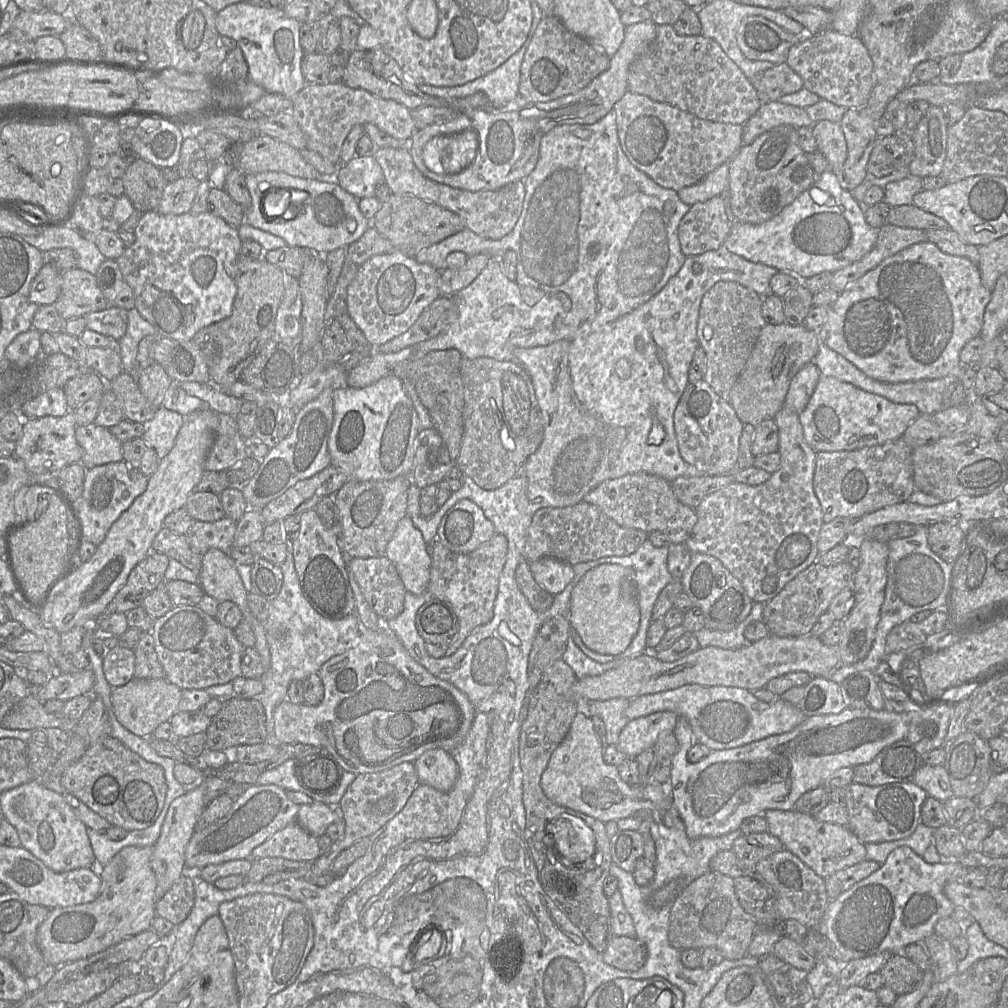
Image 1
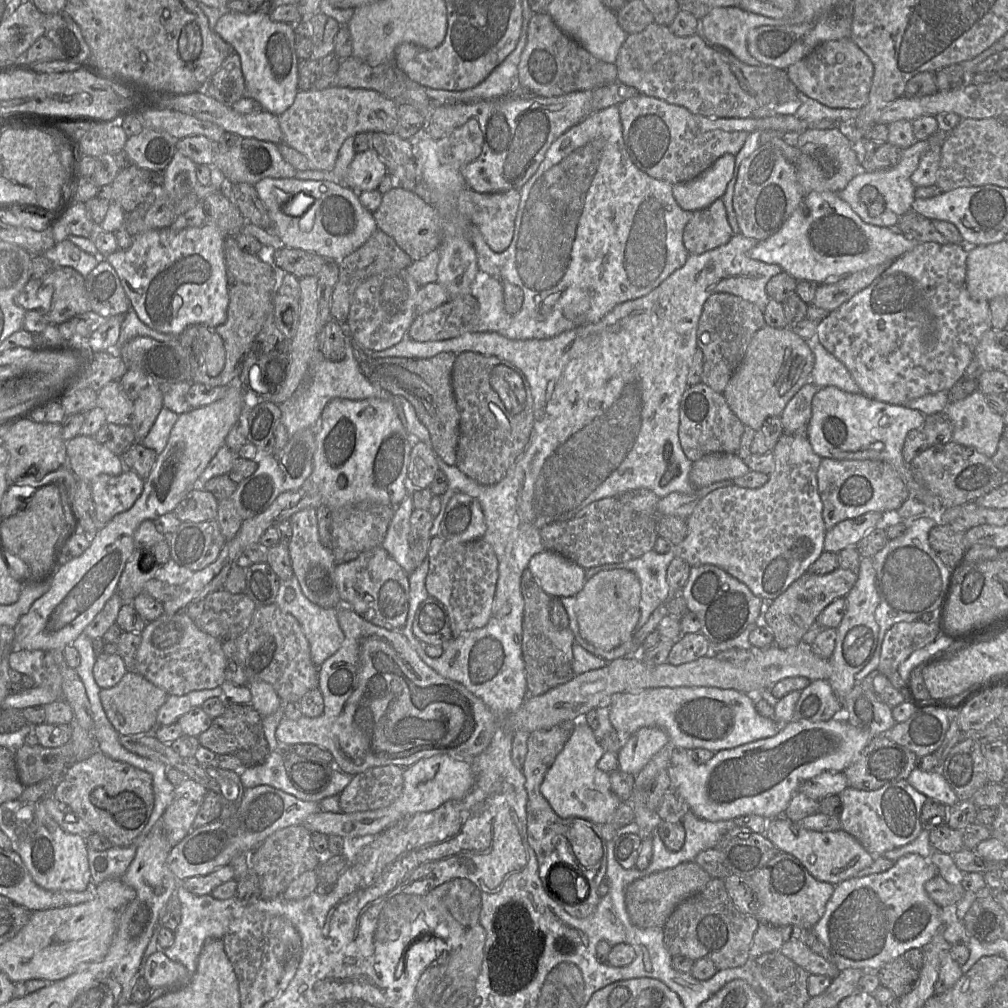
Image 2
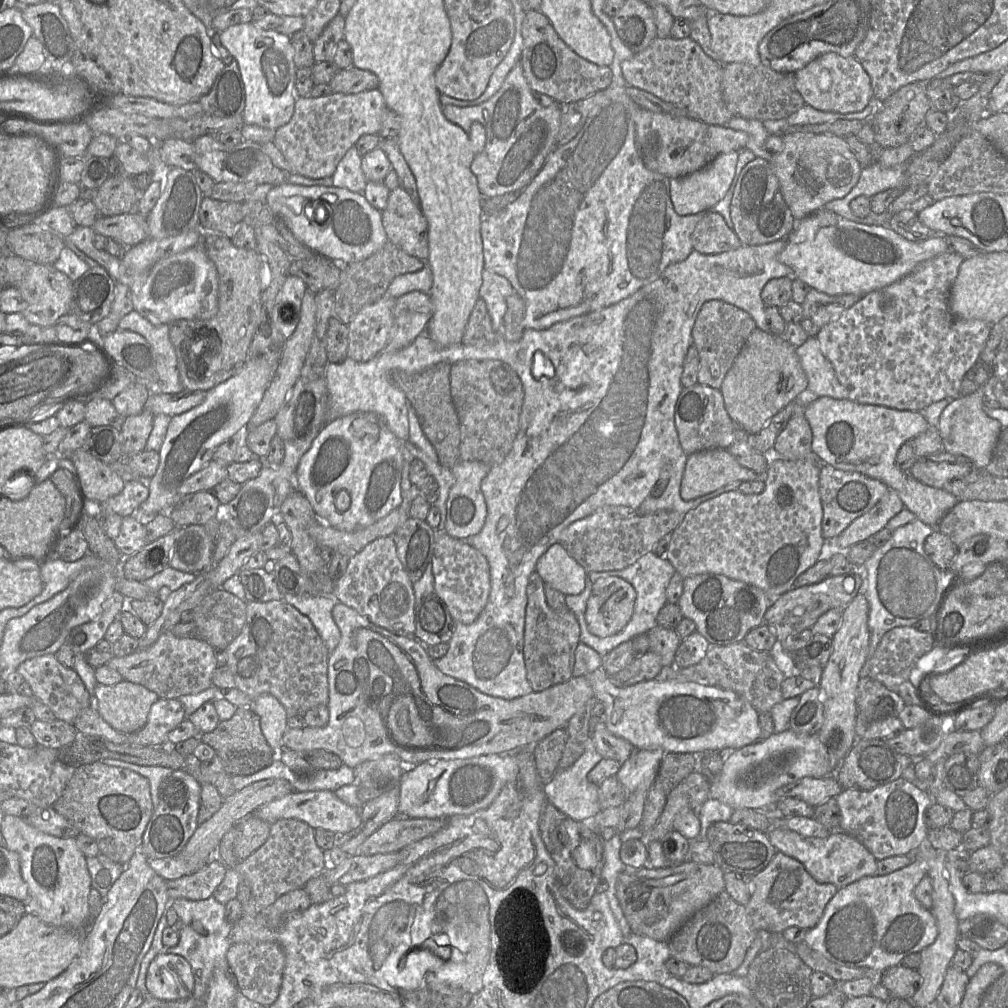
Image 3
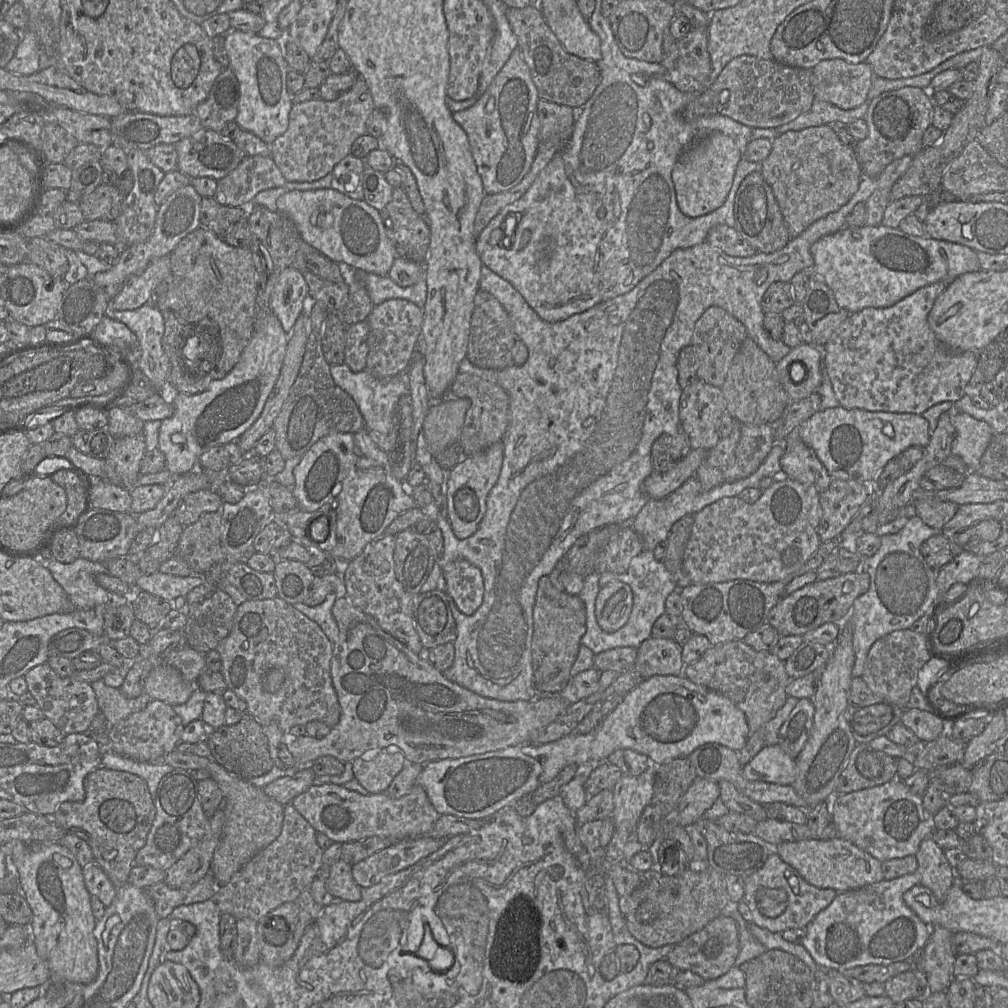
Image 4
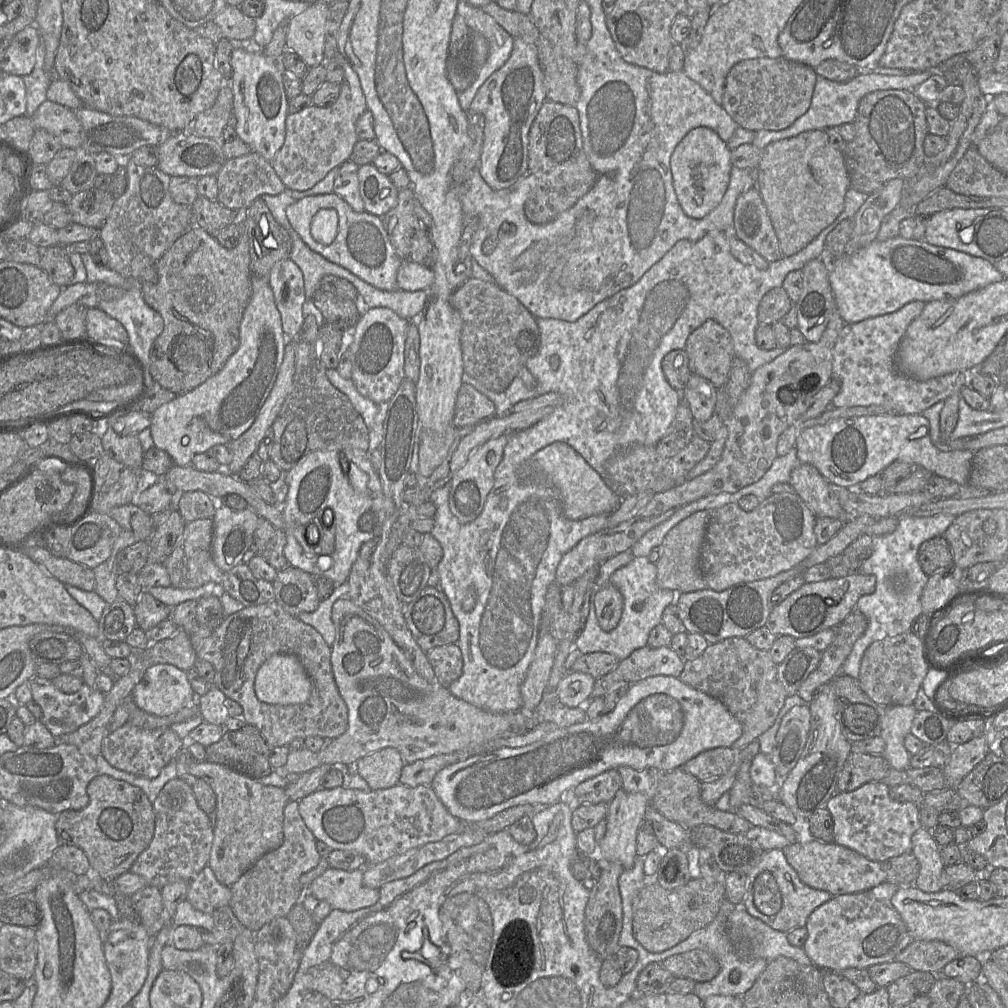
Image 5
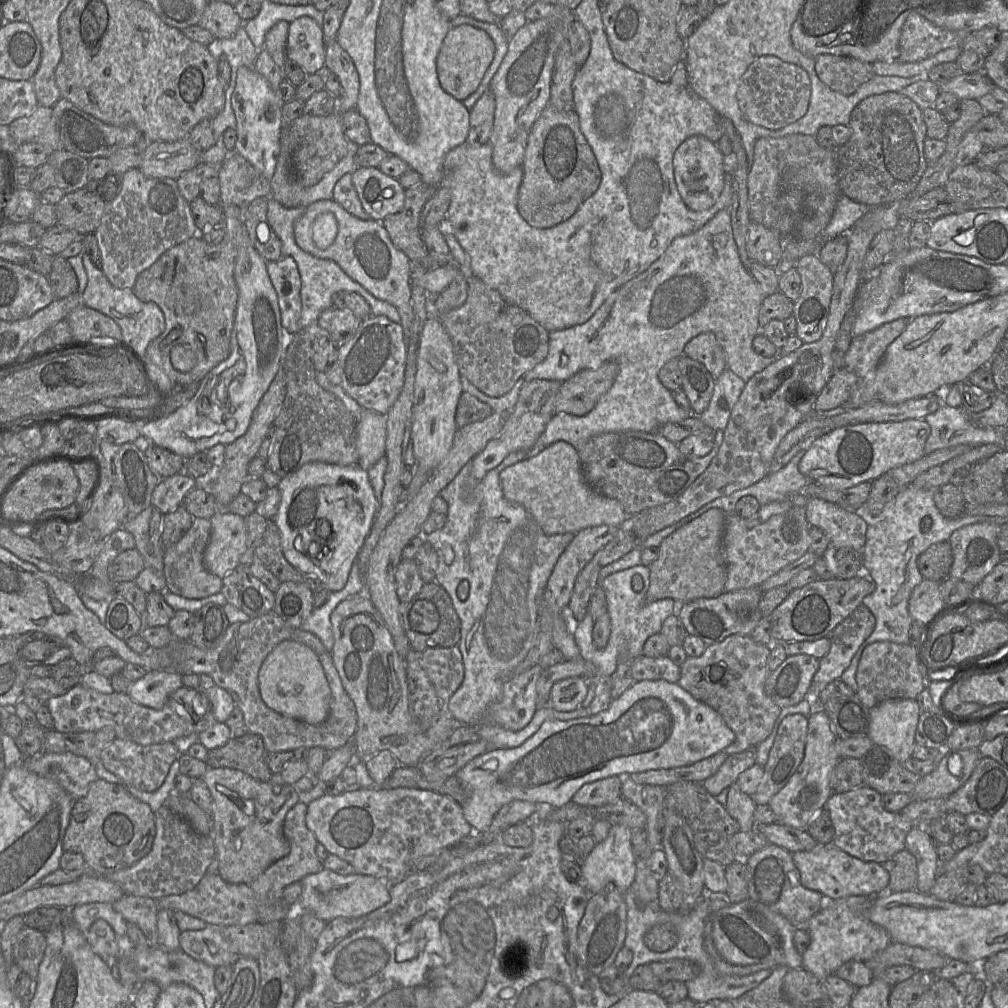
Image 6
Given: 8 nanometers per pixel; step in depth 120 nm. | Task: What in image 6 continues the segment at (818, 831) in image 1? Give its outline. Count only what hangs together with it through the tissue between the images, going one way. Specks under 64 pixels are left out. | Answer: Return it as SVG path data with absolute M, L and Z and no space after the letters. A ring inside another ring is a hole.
M817 845L808 851L792 853L803 887L822 894L826 900L848 896L875 897L888 891L889 874L880 863L862 861L833 845Z

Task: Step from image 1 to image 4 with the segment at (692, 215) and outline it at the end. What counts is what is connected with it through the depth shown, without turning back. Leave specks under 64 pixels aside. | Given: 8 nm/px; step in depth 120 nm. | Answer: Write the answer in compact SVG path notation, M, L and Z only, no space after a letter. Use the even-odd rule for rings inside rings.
M720 224L713 227L707 235L706 241L733 257L750 257L757 253L736 231L734 227Z

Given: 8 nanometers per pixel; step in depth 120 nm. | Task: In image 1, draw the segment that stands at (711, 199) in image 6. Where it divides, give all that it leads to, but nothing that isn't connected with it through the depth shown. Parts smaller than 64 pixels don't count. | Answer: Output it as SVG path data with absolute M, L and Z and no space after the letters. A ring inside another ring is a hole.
M725 162L706 175L698 183L682 188L677 192L682 202L689 206L705 202L722 193L726 193L729 175L729 163Z

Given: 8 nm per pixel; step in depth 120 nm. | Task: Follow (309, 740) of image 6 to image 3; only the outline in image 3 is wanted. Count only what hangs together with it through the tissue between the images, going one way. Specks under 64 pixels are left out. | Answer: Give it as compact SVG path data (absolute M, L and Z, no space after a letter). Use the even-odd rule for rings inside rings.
M283 599L268 602L247 602L246 621L240 634L226 647L226 665L232 672L236 688L253 701L262 694L274 696L284 706L287 720L303 715L318 705L328 705L328 660L330 652L310 619Z

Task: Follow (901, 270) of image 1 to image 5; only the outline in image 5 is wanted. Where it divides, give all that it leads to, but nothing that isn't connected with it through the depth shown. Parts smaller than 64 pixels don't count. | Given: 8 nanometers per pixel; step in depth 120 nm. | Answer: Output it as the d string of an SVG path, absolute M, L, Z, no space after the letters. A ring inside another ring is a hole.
M912 301L895 312L844 325L833 349L832 379L839 381L841 386L832 401L834 407L875 405L897 415L922 414L924 410L970 384L968 372L958 371L919 381L898 369L896 353L900 340L925 304Z

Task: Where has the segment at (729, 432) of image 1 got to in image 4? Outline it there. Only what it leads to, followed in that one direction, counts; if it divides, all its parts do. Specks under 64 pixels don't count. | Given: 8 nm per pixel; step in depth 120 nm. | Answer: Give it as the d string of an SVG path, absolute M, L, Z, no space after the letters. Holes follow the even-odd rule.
M696 379L682 389L679 420L690 449L708 451L719 442L718 425L725 412L726 402L720 388Z

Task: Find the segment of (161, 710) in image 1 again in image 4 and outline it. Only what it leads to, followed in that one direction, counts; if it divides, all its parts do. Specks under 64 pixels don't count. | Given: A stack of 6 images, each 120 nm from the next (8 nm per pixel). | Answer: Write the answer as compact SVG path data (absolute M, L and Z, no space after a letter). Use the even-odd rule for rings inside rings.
M102 679L93 681L91 687L96 695L100 713L104 715L109 726L144 709L152 701L146 693L133 699L127 698L120 689L105 685Z

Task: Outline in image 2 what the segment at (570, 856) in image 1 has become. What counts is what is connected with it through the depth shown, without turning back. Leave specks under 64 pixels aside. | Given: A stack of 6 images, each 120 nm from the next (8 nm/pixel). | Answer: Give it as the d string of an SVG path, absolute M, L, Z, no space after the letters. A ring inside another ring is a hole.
M569 817L573 824L566 834L567 842L576 859L584 867L599 864L602 857L602 842L595 834L596 823L578 817Z

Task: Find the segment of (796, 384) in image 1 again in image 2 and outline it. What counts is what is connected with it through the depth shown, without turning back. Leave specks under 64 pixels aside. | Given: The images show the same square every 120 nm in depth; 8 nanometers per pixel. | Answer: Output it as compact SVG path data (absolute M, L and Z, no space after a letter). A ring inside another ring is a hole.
M807 382L789 400L780 415L783 433L806 434L806 428L811 418L812 398L817 390L818 387L812 382Z

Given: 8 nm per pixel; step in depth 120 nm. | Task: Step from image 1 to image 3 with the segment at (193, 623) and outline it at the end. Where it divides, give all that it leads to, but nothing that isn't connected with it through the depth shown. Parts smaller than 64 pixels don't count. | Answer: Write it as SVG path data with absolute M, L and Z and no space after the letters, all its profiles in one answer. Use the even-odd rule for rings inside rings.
M170 631L162 633L157 641L147 649L136 650L124 656L113 656L105 665L116 670L125 681L140 684L155 692L159 698L177 699L182 695L196 694L212 686L212 673L218 663L214 648L200 638L178 638Z

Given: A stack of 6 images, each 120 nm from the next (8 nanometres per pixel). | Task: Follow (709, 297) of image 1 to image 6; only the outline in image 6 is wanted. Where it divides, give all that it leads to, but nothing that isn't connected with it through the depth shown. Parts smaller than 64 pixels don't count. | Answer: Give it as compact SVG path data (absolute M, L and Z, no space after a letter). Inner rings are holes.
M703 332L692 338L685 345L683 355L701 363L714 381L727 368L724 351L712 332Z

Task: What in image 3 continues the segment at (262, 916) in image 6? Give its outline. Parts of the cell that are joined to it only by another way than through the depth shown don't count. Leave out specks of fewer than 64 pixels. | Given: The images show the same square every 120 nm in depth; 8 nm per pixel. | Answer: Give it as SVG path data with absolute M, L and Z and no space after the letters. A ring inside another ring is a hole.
M280 819L271 824L267 841L248 858L239 861L235 867L227 868L223 881L213 897L226 905L237 898L240 881L247 881L257 907L265 909L282 895L299 888L323 873L325 870L324 851L317 845L315 829L298 819Z

